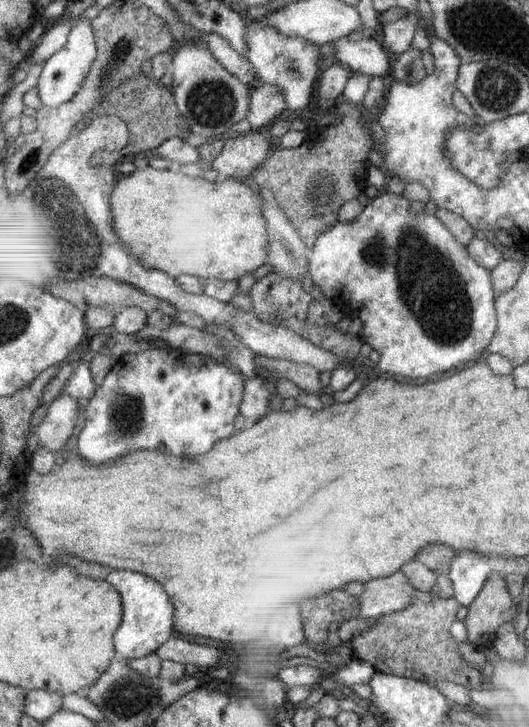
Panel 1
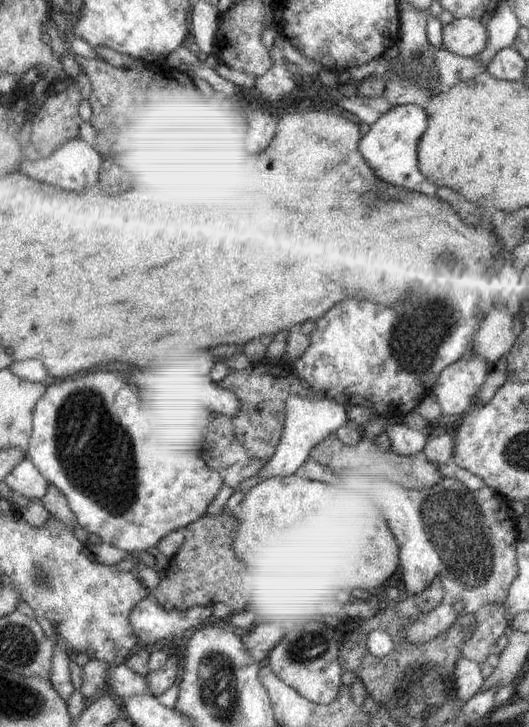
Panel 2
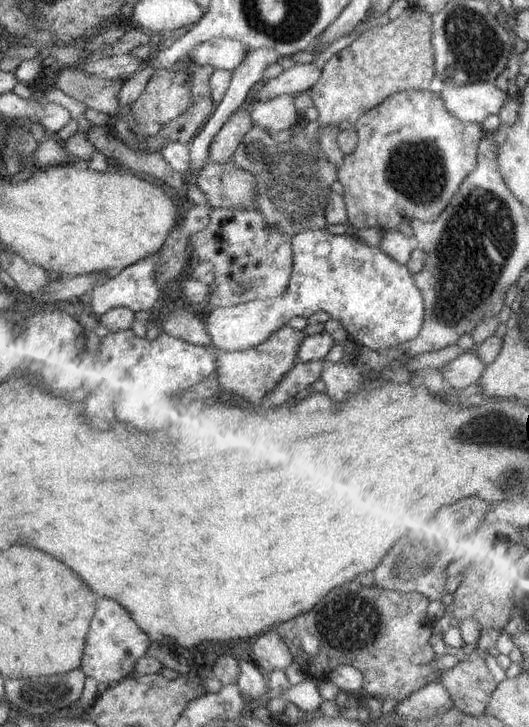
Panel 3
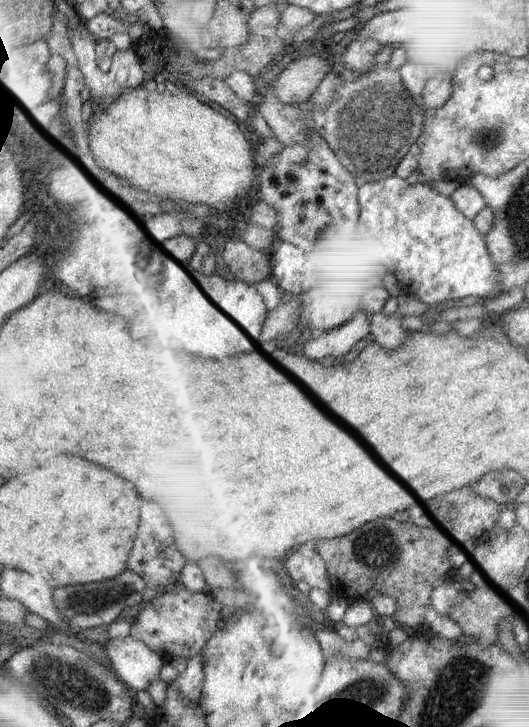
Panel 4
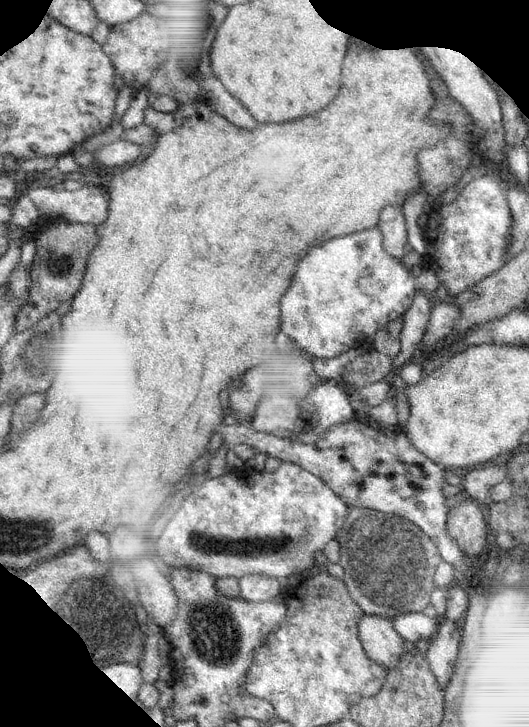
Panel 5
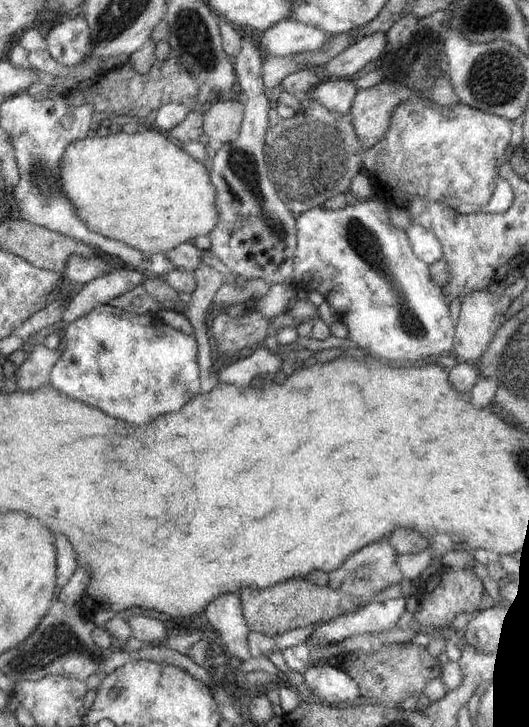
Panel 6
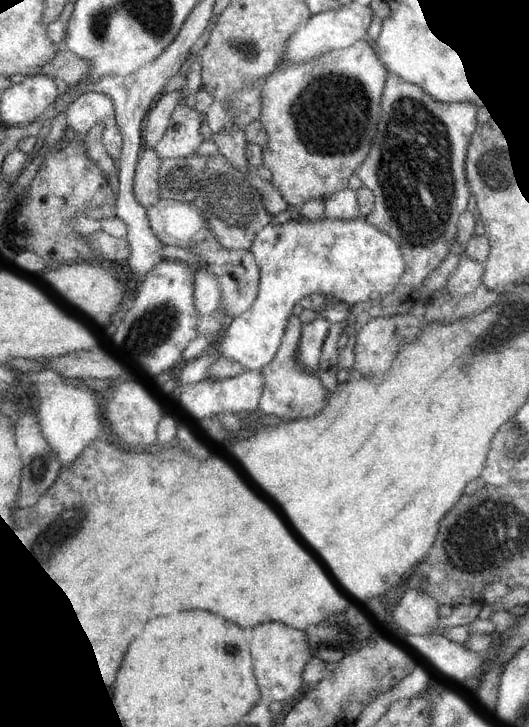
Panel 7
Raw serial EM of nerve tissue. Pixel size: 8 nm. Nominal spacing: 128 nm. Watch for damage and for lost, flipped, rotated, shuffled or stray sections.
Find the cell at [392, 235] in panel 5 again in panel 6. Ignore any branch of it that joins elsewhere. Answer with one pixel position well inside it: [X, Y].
[36, 374]

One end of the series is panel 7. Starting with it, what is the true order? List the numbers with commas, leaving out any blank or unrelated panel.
7, 3, 4, 5, 6, 1, 2

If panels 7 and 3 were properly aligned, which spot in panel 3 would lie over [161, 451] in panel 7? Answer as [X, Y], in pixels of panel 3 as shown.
[90, 401]

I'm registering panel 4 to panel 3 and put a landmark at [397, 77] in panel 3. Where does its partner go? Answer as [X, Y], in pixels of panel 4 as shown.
[494, 46]

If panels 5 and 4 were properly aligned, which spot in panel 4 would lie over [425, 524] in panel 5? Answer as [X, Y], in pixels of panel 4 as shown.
[316, 112]

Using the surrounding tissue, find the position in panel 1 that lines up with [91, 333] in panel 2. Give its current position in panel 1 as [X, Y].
[445, 403]

